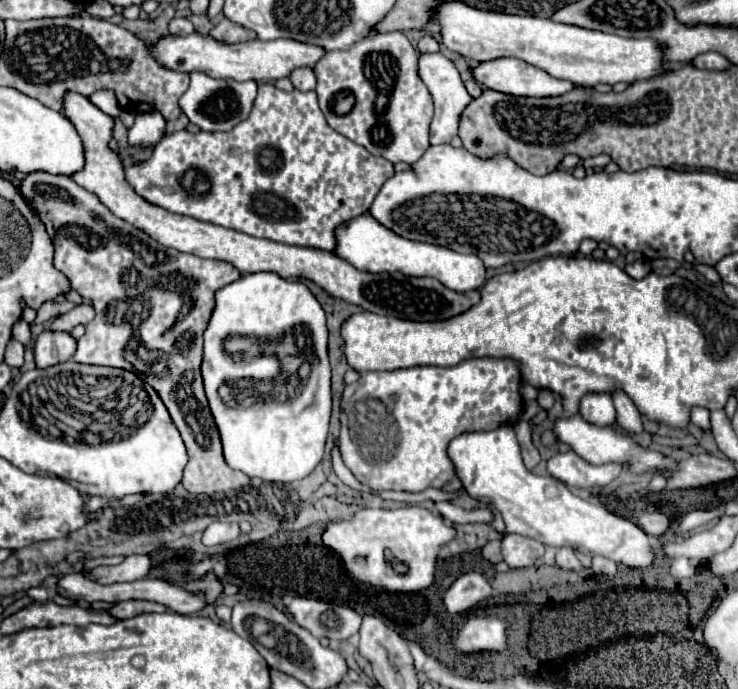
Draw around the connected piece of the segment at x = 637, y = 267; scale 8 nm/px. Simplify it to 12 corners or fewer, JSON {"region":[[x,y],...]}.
{"region":[[648,260],[626,264],[628,276],[640,280],[650,274]]}

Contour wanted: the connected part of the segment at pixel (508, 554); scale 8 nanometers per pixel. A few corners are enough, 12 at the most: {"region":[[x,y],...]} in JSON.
{"region":[[506,534],[502,558],[510,568],[532,566],[544,546],[528,536]]}

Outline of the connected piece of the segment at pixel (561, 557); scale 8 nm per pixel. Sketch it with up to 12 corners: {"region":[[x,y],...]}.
{"region":[[560,548],[556,564],[578,572],[582,568],[572,548]]}

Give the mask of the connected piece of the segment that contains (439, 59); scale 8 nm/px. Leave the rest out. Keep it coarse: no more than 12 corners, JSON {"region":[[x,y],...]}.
{"region":[[440,52],[420,56],[434,98],[430,144],[458,134],[470,104],[456,66]]}

